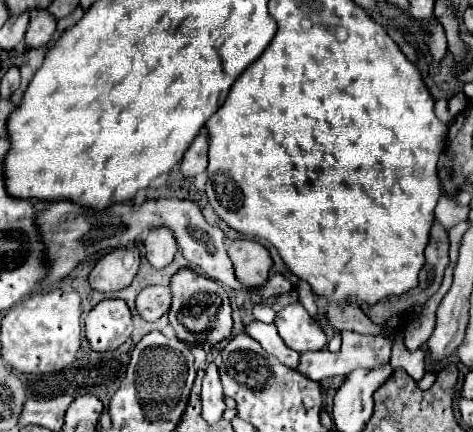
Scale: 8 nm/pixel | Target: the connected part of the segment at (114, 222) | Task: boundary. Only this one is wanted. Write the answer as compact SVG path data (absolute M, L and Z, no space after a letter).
M159 198L159 200L145 200L141 206L135 204L111 204L105 210L91 210L85 206L79 206L71 200L59 200L53 202L47 210L43 210L37 216L37 224L41 230L41 238L49 244L47 258L51 260L49 278L41 284L41 288L47 288L55 282L59 282L63 276L67 276L85 256L91 252L97 252L101 248L111 248L111 244L127 246L133 240L137 240L143 230L153 230L159 226L165 226L173 230L173 236L183 252L183 258L191 264L195 264L207 278L231 286L231 288L243 288L233 272L231 260L225 252L225 234L221 228L207 224L203 218L199 206L191 200L177 200L177 198Z

